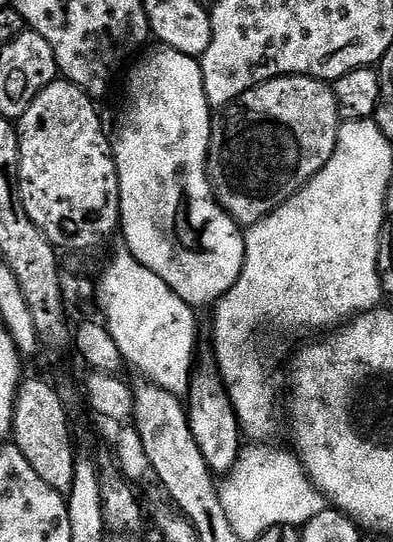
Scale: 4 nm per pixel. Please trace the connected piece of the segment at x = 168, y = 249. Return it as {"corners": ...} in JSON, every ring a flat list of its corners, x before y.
{"corners":[[157,48,154,54,149,54,133,66,134,70,129,74,129,83,125,86,125,103,121,106,121,115,117,118,117,135,111,138,113,158,117,161,117,179,119,180,119,196,121,197,121,225,120,233,125,233,125,242,128,253,139,260,155,276,163,279,171,289,177,293,186,306,200,308,200,306,212,307,220,298,227,293,239,280,241,269,245,263,245,235,242,227,230,216,229,211,220,205,213,196,213,188,209,185,207,163,209,160,209,143,215,134,215,122,209,119,211,107,205,89,203,88,203,76,201,64,197,58,187,56,178,50]]}

